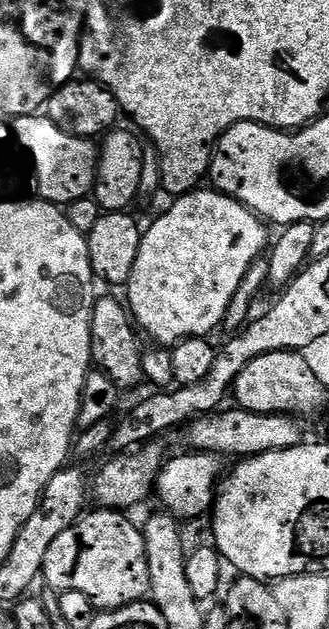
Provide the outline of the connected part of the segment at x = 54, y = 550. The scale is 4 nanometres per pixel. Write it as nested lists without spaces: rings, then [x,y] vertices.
[[[100,509],[96,513],[89,512],[80,518],[76,524],[71,525],[54,543],[50,543],[50,551],[46,551],[44,573],[52,576],[52,581],[57,585],[57,590],[73,589],[82,591],[96,605],[97,610],[111,611],[124,609],[133,605],[135,601],[143,601],[149,596],[152,588],[152,575],[148,566],[148,555],[144,534],[139,524],[131,521],[131,516],[120,511]]]

